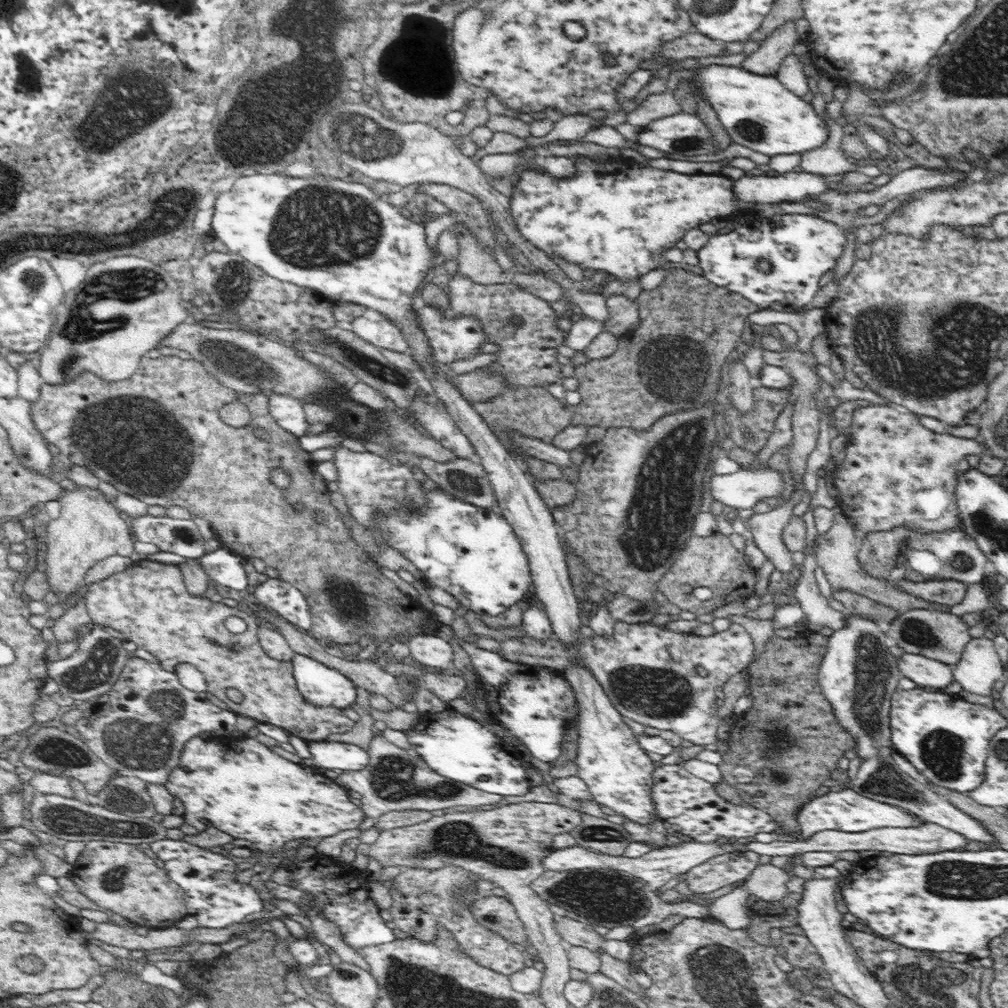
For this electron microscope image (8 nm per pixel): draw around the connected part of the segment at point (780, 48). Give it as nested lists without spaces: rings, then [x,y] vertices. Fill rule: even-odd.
[[[786,21],[773,30],[758,50],[746,57],[740,66],[754,74],[776,75],[784,59],[798,43],[796,21]]]

